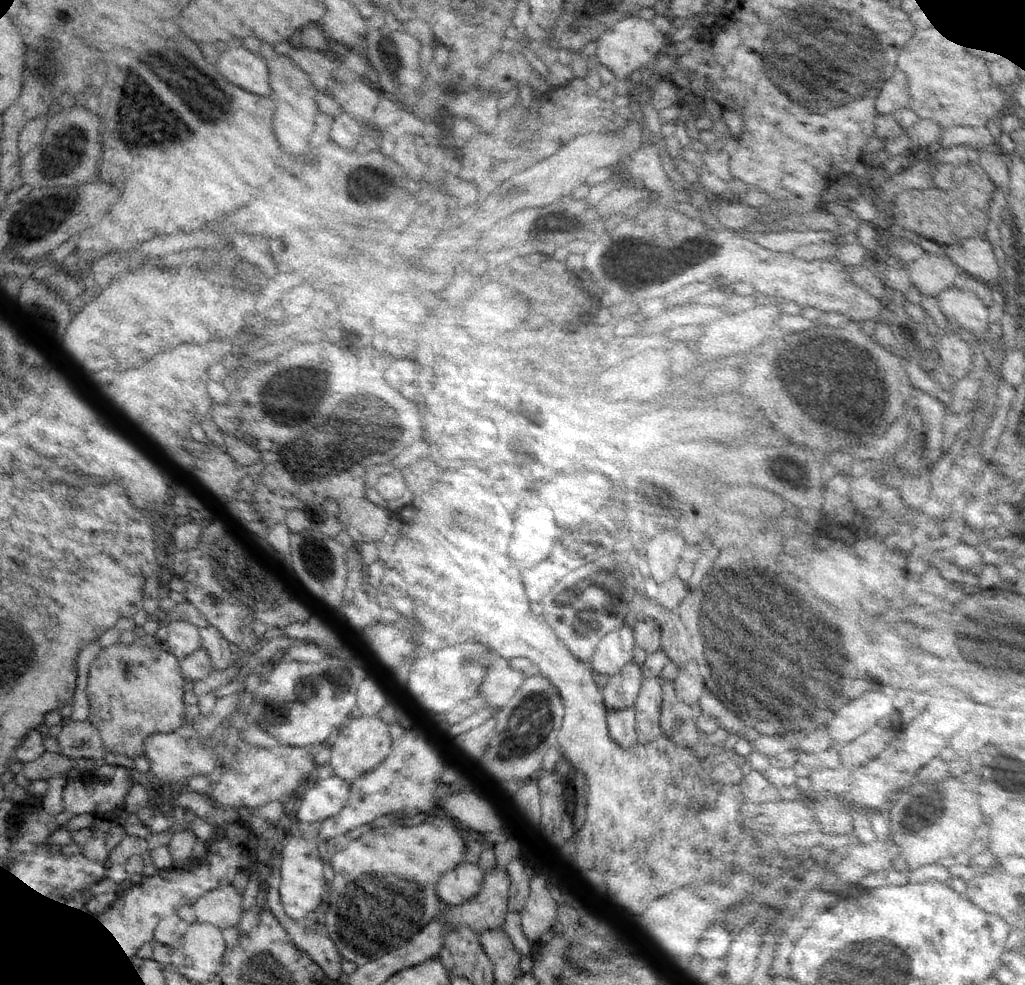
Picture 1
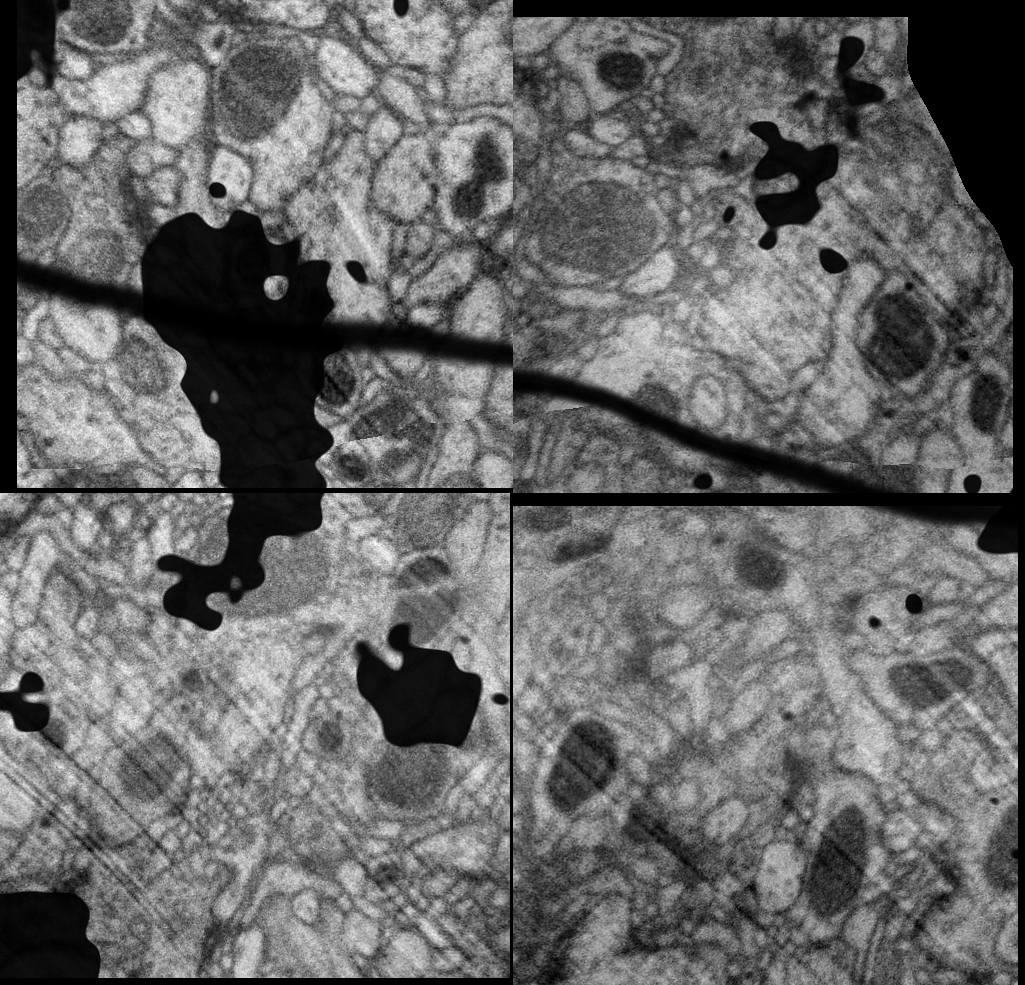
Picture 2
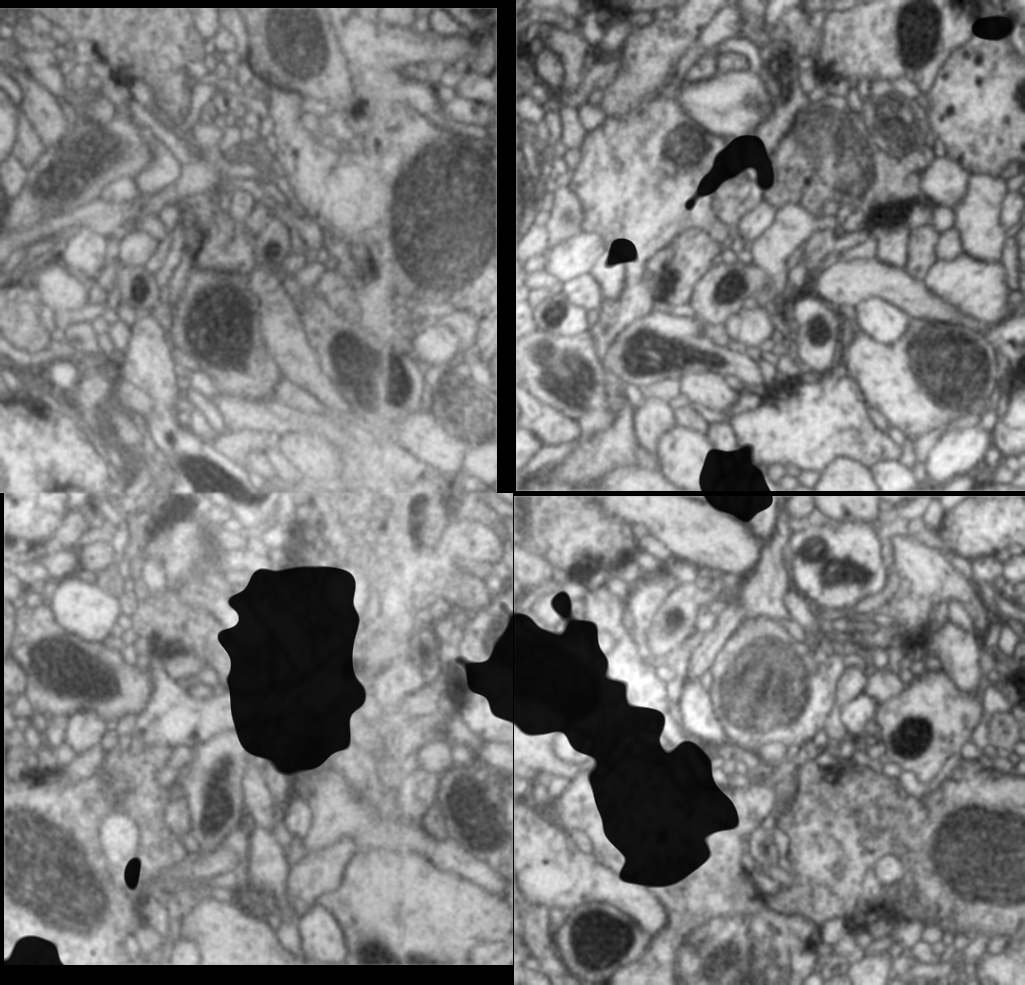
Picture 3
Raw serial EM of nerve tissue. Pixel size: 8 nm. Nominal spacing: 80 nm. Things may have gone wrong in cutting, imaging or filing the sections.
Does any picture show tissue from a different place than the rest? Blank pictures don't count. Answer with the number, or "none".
none

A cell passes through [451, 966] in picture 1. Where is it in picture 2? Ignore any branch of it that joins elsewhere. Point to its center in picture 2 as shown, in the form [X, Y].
[140, 157]

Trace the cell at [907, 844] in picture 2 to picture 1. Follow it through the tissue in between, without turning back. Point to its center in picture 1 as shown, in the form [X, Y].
[547, 6]

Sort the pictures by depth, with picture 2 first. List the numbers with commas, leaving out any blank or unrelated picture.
2, 3, 1

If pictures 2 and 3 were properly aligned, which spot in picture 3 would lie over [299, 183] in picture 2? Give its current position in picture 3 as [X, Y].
[867, 389]

